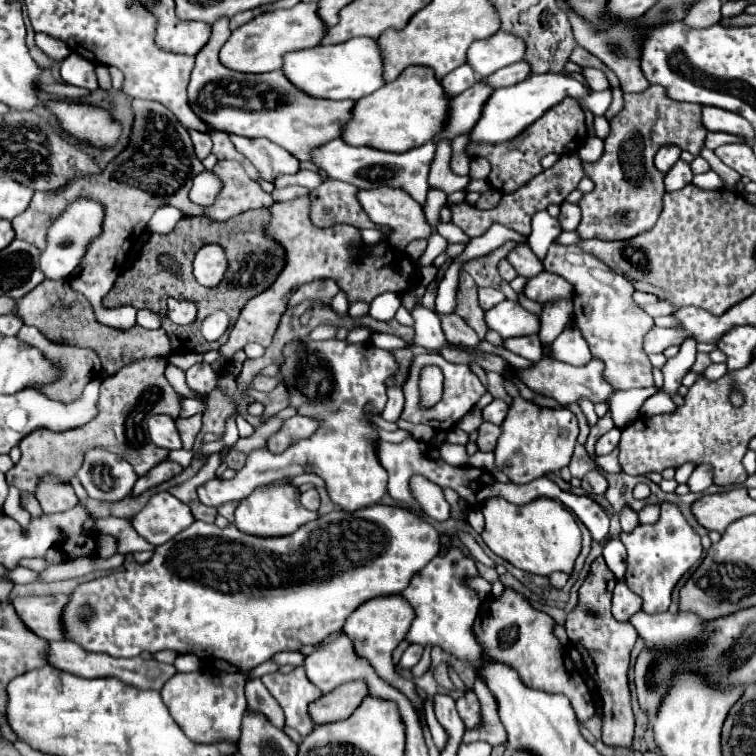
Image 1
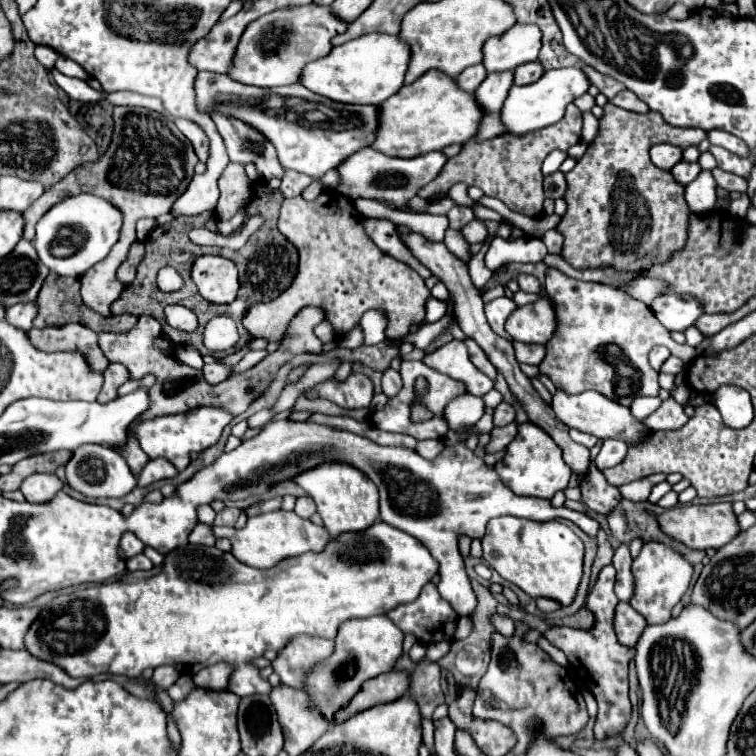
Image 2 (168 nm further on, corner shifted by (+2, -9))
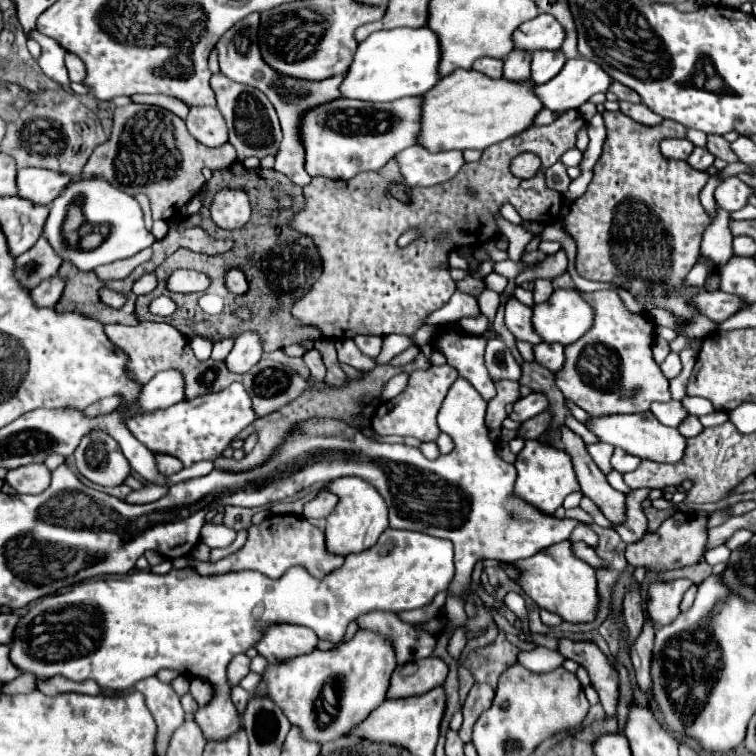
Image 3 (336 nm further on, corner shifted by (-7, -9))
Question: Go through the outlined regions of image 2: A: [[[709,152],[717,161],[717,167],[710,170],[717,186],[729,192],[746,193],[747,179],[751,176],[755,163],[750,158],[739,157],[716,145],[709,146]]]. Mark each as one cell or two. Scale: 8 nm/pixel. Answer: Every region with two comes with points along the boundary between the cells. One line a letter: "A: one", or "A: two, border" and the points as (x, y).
A: two, border (717, 167), (719, 166), (725, 171), (738, 174), (746, 180)

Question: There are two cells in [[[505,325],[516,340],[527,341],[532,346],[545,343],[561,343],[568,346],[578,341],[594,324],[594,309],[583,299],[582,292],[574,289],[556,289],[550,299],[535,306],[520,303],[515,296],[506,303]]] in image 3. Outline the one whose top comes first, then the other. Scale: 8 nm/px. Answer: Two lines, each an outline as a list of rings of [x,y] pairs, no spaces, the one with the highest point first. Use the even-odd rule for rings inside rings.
[[[576,288],[556,289],[550,299],[532,306],[532,308],[532,324],[545,343],[561,343],[564,346],[568,346],[578,341],[594,324],[594,309],[583,299],[582,292]]]
[[[515,296],[506,303],[505,325],[516,340],[527,341],[532,346],[543,342],[542,336],[534,329],[532,324],[533,308],[520,303]]]

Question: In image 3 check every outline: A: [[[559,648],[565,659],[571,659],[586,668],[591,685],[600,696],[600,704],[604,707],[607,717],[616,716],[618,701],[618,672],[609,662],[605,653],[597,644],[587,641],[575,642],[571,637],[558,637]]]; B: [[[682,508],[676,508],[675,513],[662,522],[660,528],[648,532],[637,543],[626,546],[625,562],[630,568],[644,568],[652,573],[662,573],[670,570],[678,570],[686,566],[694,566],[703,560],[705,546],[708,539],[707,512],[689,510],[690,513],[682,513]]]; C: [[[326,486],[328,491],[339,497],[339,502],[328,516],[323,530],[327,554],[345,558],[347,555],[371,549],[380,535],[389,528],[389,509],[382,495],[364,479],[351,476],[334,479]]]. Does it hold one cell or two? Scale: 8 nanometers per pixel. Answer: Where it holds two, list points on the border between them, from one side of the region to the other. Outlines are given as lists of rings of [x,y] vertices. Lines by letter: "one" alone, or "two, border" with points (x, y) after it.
A: one
B: one
C: one

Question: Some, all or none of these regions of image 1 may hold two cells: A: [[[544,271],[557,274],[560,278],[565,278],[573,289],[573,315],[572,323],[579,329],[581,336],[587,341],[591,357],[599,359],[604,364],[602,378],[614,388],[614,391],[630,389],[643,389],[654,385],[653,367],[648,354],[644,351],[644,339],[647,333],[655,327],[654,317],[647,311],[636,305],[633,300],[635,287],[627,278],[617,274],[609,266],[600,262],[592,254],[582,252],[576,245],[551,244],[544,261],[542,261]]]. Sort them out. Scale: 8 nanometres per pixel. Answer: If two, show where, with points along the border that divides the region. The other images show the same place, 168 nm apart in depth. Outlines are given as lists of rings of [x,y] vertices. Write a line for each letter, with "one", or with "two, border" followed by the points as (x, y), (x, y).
A: one

